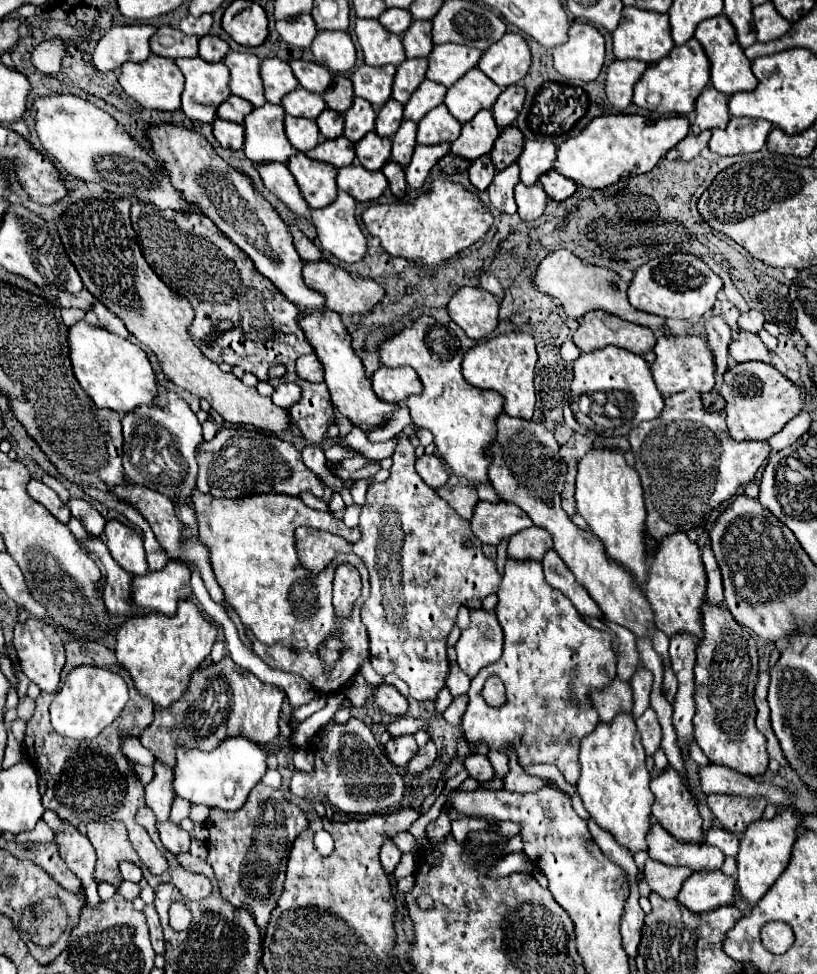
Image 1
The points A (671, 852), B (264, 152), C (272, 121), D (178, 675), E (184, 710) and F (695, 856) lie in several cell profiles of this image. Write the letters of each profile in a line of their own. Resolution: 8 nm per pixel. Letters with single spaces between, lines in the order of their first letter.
A F
B C
D
E

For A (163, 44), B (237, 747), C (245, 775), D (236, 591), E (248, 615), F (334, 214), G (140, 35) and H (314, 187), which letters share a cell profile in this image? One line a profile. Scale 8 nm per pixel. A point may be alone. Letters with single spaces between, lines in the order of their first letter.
A
B C
D E
F
G
H

